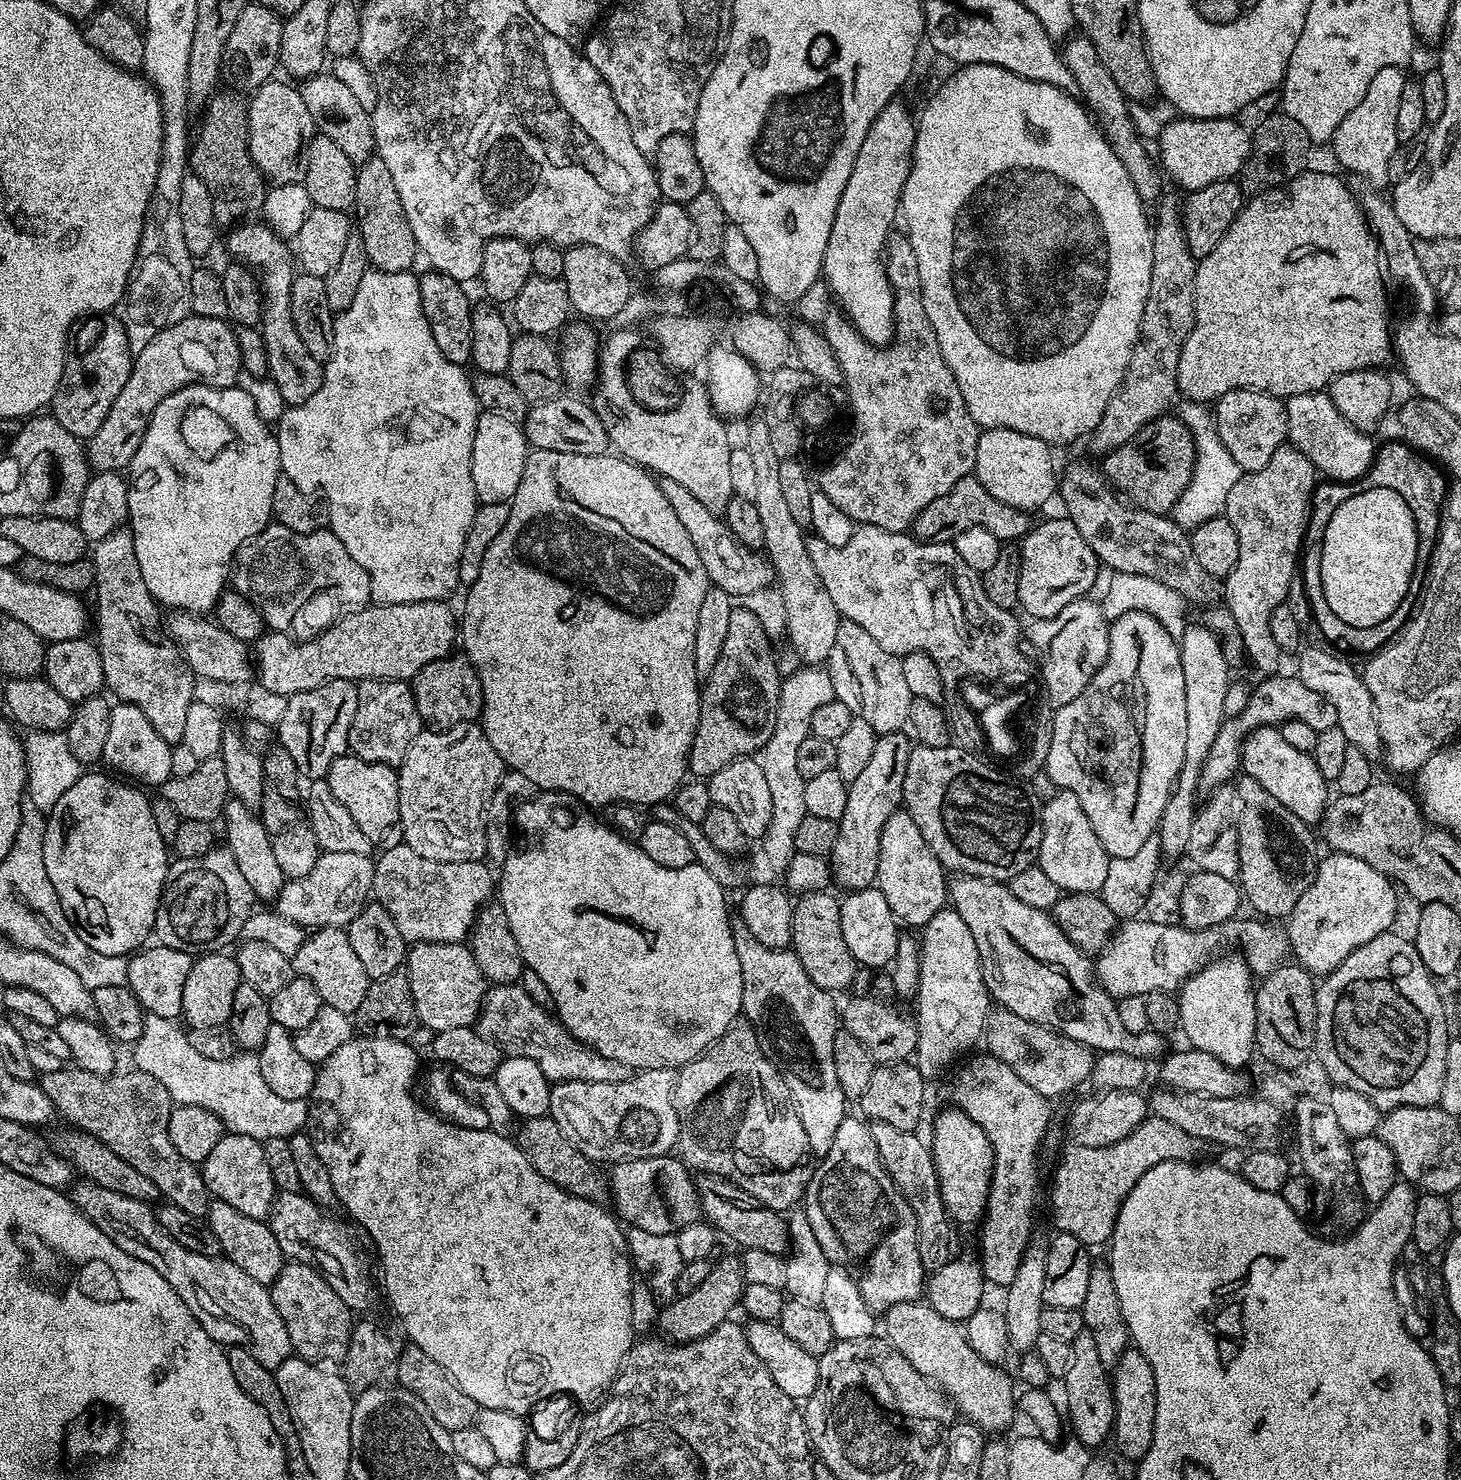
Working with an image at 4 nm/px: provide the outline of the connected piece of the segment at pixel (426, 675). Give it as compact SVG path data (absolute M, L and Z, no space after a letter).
M449 654L424 664L422 670L418 670L418 674L412 677L410 687L414 702L418 706L420 719L429 729L443 730L459 724L471 724L479 721L482 702L484 701L482 698L482 682L478 682L478 674L474 670L474 666L463 654Z

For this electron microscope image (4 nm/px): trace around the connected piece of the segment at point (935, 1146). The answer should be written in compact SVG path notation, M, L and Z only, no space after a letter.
M957 1108L942 1111L934 1120L929 1148L938 1174L939 1192L947 1217L953 1223L977 1225L988 1204L992 1185L993 1147L985 1131Z

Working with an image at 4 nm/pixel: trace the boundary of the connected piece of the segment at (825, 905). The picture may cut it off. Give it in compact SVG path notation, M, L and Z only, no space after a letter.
M821 890L819 892L805 892L795 901L792 909L792 943L790 945L791 951L795 952L798 962L802 962L802 970L806 970L806 974L810 974L810 982L814 982L814 986L818 986L823 992L829 994L837 994L843 990L851 989L852 980L858 969L854 954L850 954L850 949L846 947L846 938L842 938L842 918L840 917L840 900L837 897L831 896L831 891Z

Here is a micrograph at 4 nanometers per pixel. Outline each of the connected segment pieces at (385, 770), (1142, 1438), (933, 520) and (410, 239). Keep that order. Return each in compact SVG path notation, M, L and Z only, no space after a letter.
M345 754L334 758L327 777L330 794L342 802L342 807L354 818L362 834L372 843L373 849L385 850L404 843L402 814L398 806L398 772L391 764L366 762L362 758Z
M1129 1346L1118 1358L1118 1366L1111 1369L1112 1397L1116 1407L1116 1421L1112 1427L1111 1439L1116 1440L1116 1448L1131 1462L1138 1462L1150 1450L1150 1442L1154 1442L1154 1414L1158 1406L1154 1370L1150 1370L1150 1362L1135 1346Z
M970 475L946 490L942 498L934 498L934 502L930 502L930 506L918 514L910 532L921 544L950 544L958 534L962 534L962 530L970 530L970 526L982 526L982 530L990 530L990 534L994 534L994 538L1001 542L1019 542L1029 530L1028 520L1029 513L1006 506L1006 502L998 502L998 498L994 498L994 494L990 494L990 490L986 490L986 486L982 486L975 475Z
M375 154L356 169L354 224L373 269L381 272L406 272L418 260L414 230L410 230L410 222L406 222L406 210L402 210L402 198L398 198L394 178L386 162L382 162L382 158Z

